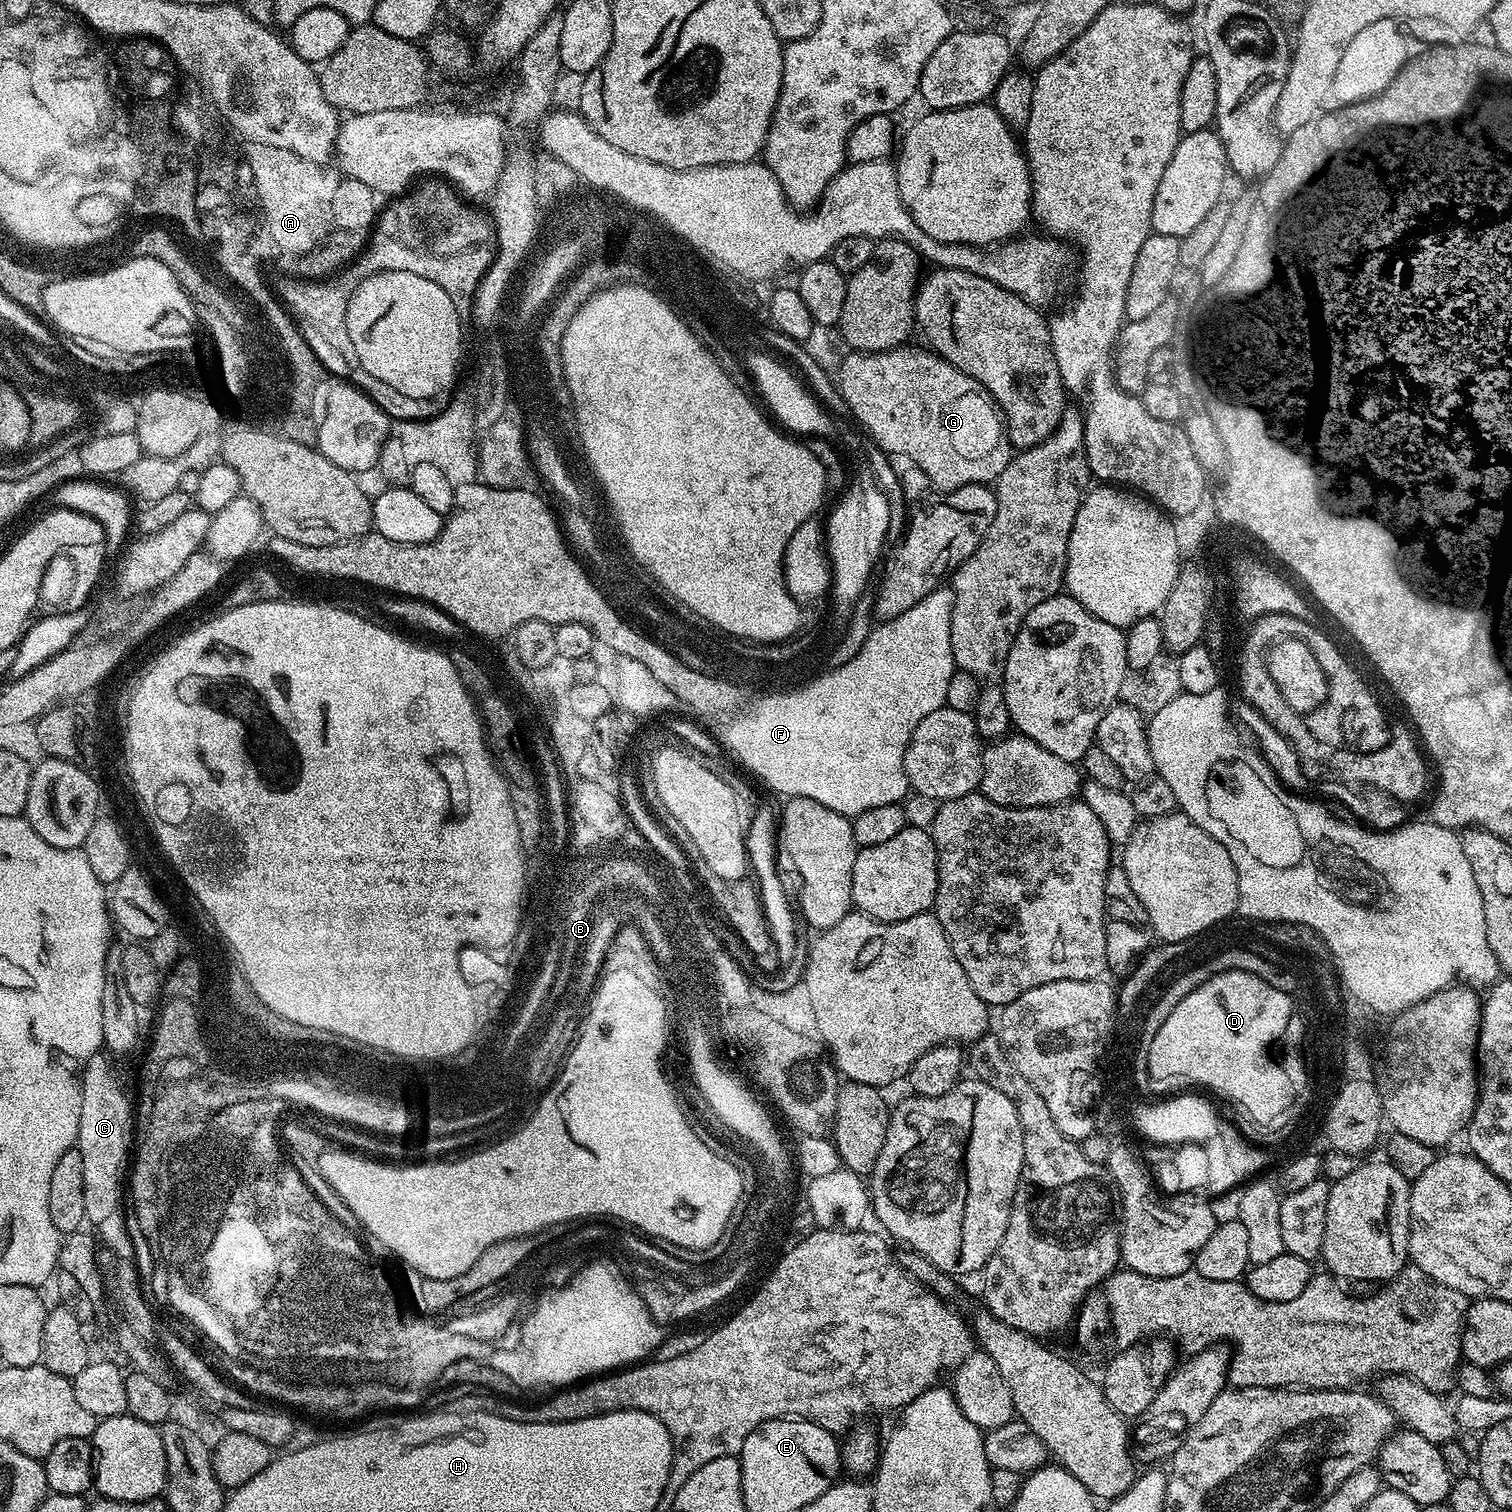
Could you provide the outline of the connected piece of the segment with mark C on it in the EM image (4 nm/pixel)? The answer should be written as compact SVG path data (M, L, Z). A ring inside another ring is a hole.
M104 1054L90 1057L82 1069L80 1077L80 1121L75 1147L82 1154L82 1171L84 1182L84 1201L86 1202L85 1221L89 1225L100 1224L108 1220L120 1208L120 1199L126 1196L126 1177L130 1172L130 1149L134 1144L134 1104L128 1101L126 1093L120 1089L116 1076L112 1073L112 1064Z

